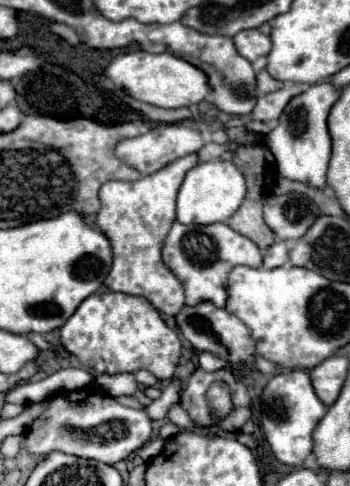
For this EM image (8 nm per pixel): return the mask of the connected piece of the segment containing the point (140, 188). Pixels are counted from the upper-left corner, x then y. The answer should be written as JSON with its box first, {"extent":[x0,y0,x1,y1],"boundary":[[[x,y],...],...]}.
{"extent":[95,154,197,316],"boundary":[[[189,154],[151,176],[143,176],[135,182],[105,182],[99,190],[101,210],[95,226],[107,234],[113,246],[113,268],[105,278],[105,286],[113,292],[143,296],[167,316],[175,316],[185,306],[185,296],[179,280],[163,266],[161,244],[175,222],[175,198],[185,172],[197,164],[197,154]]]}

